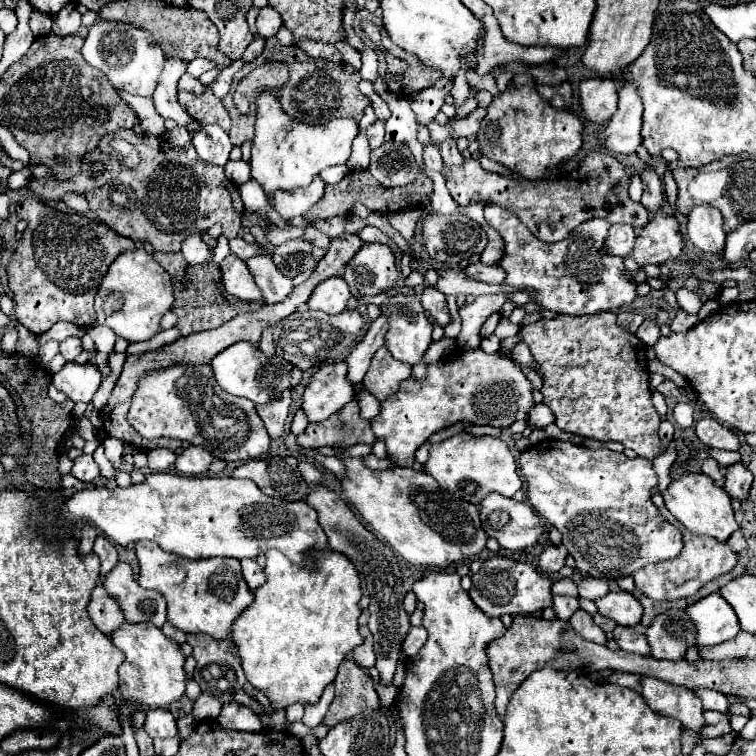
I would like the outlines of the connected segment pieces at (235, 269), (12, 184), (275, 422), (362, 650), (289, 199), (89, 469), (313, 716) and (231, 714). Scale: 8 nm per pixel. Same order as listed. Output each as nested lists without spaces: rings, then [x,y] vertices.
[[[229,253],[221,261],[223,271],[223,285],[225,291],[233,297],[261,297],[261,291],[257,289],[245,261],[241,261],[235,253]]]
[[[23,169],[23,171],[15,171],[15,173],[11,173],[11,177],[7,179],[7,187],[9,189],[13,189],[13,191],[17,191],[17,189],[23,189],[23,185],[27,185],[31,181],[31,169]]]
[[[285,389],[277,399],[269,401],[267,405],[257,405],[257,413],[263,419],[267,433],[275,437],[283,437],[285,433],[285,419],[289,415],[289,405],[291,405],[291,391]]]
[[[361,627],[361,637],[363,637],[363,643],[353,649],[353,659],[357,665],[369,669],[375,665],[375,653],[373,653],[373,635],[367,627]]]
[[[321,177],[313,179],[309,187],[297,187],[291,191],[275,191],[273,205],[283,219],[303,215],[325,195],[325,183]]]
[[[81,455],[81,457],[75,459],[75,465],[73,465],[71,473],[81,481],[91,483],[91,481],[95,481],[99,477],[99,465],[95,463],[93,455]]]
[[[327,685],[327,687],[325,687],[325,693],[321,695],[321,701],[319,701],[317,705],[304,706],[302,722],[306,726],[315,728],[323,721],[329,705],[331,705],[331,701],[333,701],[333,693],[335,693],[333,685]]]
[[[227,703],[221,709],[221,715],[217,717],[217,723],[223,729],[233,729],[233,731],[245,731],[245,733],[259,733],[263,725],[259,723],[259,717],[245,705],[239,703]]]

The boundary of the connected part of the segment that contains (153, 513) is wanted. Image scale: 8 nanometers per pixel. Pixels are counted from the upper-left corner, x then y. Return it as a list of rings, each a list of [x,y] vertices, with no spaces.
[[[151,473],[141,485],[131,485],[127,489],[115,487],[95,487],[83,489],[67,499],[59,511],[67,523],[77,519],[91,521],[97,529],[101,529],[109,539],[117,545],[127,547],[129,543],[137,543],[141,539],[159,543],[167,553],[177,553],[187,559],[209,559],[209,557],[233,557],[233,559],[255,559],[259,553],[267,549],[279,549],[289,561],[303,567],[311,559],[311,553],[327,551],[327,537],[317,523],[317,513],[303,501],[283,501],[265,495],[253,481],[249,479],[233,479],[233,477],[185,477],[177,473]]]

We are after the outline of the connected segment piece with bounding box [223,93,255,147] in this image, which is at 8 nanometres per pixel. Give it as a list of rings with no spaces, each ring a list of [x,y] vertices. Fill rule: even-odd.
[[[225,95],[223,97],[223,105],[231,117],[231,131],[229,131],[229,137],[231,137],[231,143],[233,145],[243,145],[245,141],[251,141],[253,139],[253,125],[255,125],[255,113],[247,113],[247,115],[241,115],[235,105],[233,105],[233,95]]]

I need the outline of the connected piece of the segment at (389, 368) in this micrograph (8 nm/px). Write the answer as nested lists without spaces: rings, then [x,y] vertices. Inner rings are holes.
[[[381,347],[369,365],[369,371],[363,379],[365,389],[379,401],[385,401],[389,395],[393,395],[403,379],[409,379],[411,367],[407,367],[401,361],[395,361],[391,353]]]

